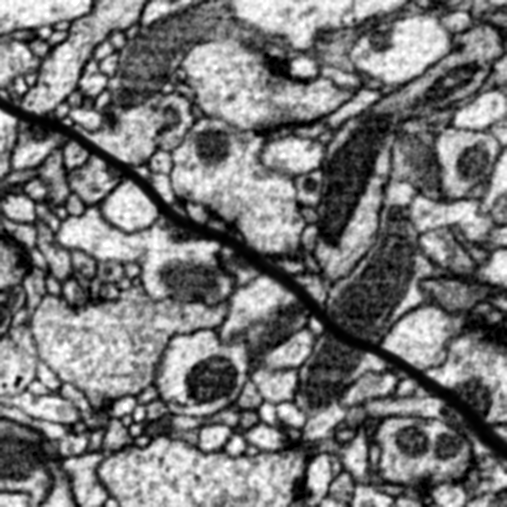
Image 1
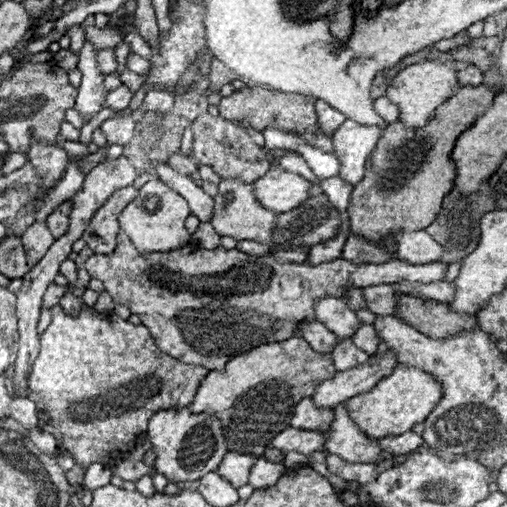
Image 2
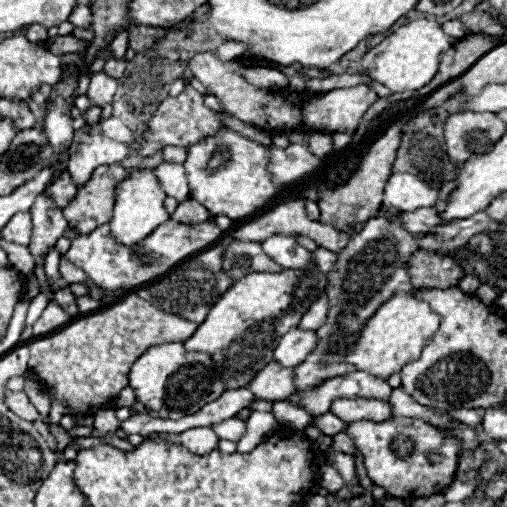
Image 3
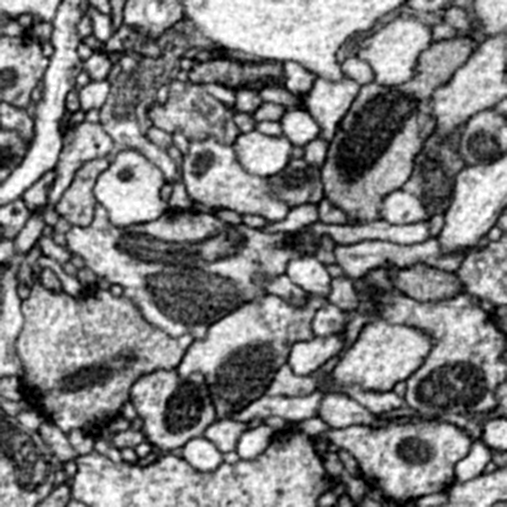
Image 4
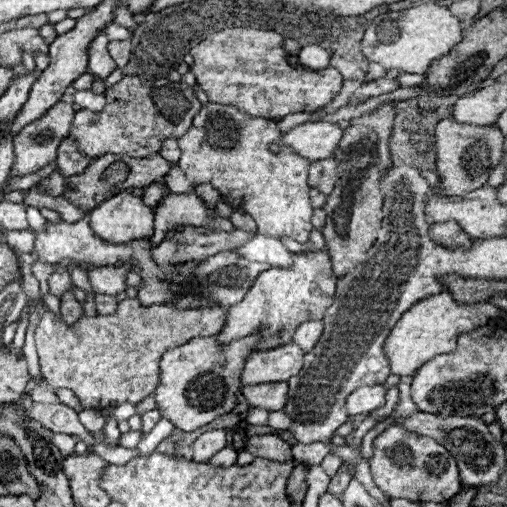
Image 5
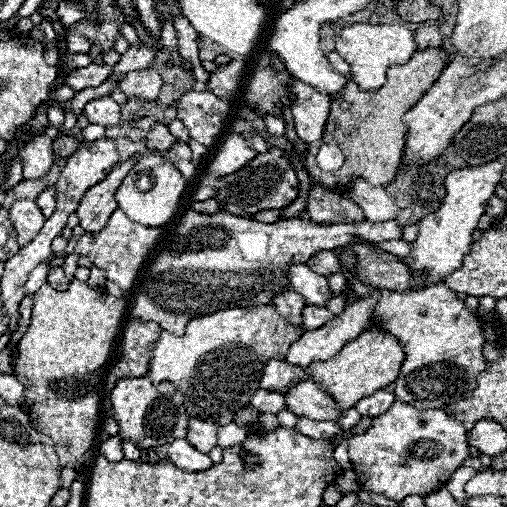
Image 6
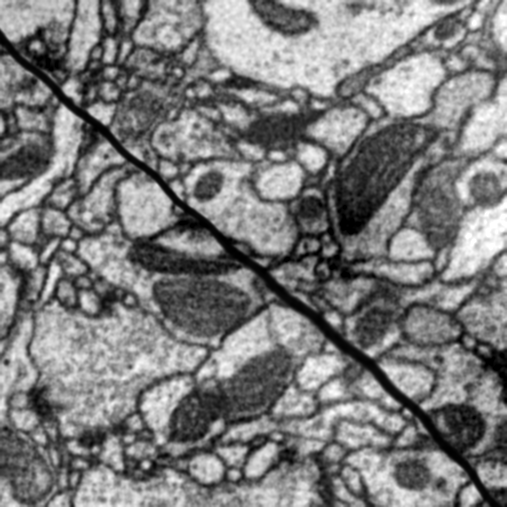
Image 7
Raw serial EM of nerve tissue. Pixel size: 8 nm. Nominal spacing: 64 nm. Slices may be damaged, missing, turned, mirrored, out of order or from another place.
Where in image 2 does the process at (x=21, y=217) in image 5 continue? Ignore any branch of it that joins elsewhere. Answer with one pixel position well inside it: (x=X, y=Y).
(x=37, y=240)

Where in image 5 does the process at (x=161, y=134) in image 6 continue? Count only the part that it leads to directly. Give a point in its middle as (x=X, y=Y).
(x=170, y=151)

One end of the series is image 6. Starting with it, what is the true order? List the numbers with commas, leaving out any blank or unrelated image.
6, 2, 4, 7, 3, 1, 5

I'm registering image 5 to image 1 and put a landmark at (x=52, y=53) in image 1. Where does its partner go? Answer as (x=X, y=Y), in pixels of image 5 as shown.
(x=60, y=41)

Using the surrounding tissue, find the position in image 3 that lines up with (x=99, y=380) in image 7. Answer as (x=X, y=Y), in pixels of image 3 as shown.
(x=85, y=359)

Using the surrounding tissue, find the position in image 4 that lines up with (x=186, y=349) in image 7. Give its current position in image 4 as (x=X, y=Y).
(x=175, y=338)

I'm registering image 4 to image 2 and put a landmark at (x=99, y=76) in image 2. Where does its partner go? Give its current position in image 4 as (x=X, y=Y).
(x=69, y=48)

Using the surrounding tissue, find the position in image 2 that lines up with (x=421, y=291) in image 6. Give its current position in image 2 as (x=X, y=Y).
(x=451, y=334)

